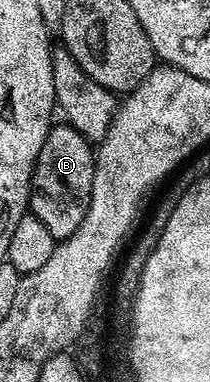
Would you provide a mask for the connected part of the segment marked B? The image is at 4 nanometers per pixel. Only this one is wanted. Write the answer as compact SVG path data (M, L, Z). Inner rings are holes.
M67 122L49 128L46 142L42 142L38 162L32 171L32 192L28 196L28 207L31 215L36 216L38 222L46 226L46 230L50 230L57 242L70 238L70 234L82 226L88 213L97 161L97 157L92 156L92 148L90 141Z

